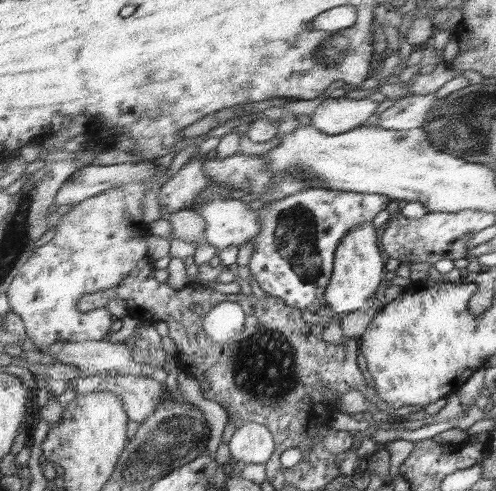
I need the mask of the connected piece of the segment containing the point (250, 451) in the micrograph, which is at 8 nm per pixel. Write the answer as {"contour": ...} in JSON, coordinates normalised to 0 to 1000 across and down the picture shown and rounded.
{"contour":[[[498,862],[476,872],[458,904],[474,941],[526,947],[546,933],[554,916],[548,880],[522,862]]]}

